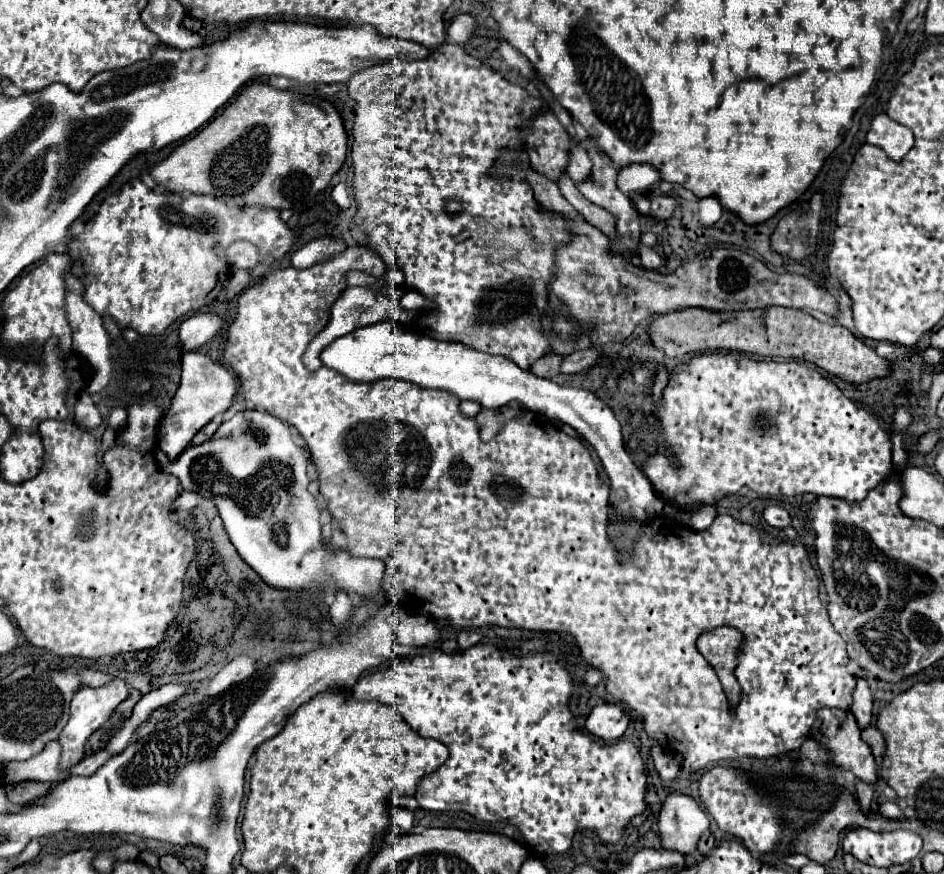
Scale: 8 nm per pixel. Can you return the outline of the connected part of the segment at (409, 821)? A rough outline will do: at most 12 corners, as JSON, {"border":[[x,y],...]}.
{"border":[[393,809],[391,823],[401,831],[411,831],[413,813],[407,809]]}

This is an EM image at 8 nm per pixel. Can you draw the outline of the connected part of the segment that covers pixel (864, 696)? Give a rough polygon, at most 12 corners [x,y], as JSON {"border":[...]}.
{"border":[[857,679],[851,713],[861,729],[873,719],[873,695],[865,679]]}

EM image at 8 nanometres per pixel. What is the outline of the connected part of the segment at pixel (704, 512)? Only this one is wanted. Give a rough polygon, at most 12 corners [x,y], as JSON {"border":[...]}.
{"border":[[699,507],[691,513],[689,527],[703,531],[713,523],[717,511]]}

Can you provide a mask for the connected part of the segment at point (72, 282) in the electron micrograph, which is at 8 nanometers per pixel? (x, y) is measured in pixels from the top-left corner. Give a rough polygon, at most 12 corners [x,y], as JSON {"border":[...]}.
{"border":[[65,275],[65,313],[73,349],[93,367],[87,391],[111,379],[109,337],[83,299],[83,283]]}

